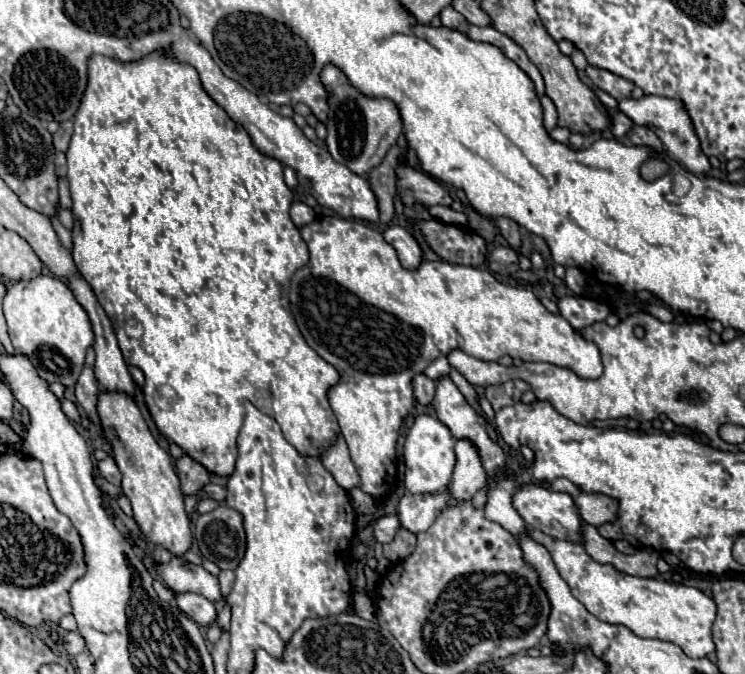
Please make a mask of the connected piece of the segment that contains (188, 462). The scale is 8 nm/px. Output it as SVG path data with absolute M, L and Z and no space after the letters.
M188 455L176 461L176 469L178 469L182 495L198 495L204 489L204 485L210 483L208 471L204 467L198 467L198 463L194 463Z

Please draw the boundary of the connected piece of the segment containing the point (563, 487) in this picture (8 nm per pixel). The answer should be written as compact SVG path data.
M556 479L556 481L552 481L552 491L564 491L564 493L570 493L572 497L578 497L580 493L582 493L582 489L580 487L576 487L572 481L568 481L568 479Z

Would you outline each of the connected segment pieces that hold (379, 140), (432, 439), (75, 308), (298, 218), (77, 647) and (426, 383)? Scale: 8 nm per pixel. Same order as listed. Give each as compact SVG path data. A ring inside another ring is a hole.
M326 65L320 73L320 81L328 91L328 119L326 119L326 147L330 155L346 165L356 175L366 175L370 169L378 167L388 153L388 149L396 143L402 133L400 111L394 101L384 97L368 97L358 91L346 75L334 67Z
M418 415L408 437L404 443L404 459L406 459L406 479L404 485L412 493L444 493L450 485L450 477L456 463L454 453L456 439L452 437L450 429L442 425L432 415Z
M38 275L30 281L14 283L4 295L4 317L14 349L26 355L44 381L60 381L66 387L76 385L84 365L86 349L94 343L90 319L74 299L68 285L50 275Z
M292 203L290 217L292 217L292 221L294 221L296 227L304 227L306 223L312 223L312 221L314 221L316 213L314 213L314 209L310 209L310 207L304 205L304 203Z
M72 631L64 637L64 649L68 655L78 655L84 651L84 639L78 631Z
M418 373L412 379L412 389L414 389L414 397L420 405L430 405L432 397L434 397L434 381L430 377L426 377L424 373Z

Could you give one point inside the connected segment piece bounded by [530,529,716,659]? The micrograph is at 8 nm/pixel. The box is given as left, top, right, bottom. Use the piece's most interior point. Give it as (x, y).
(654, 608)

